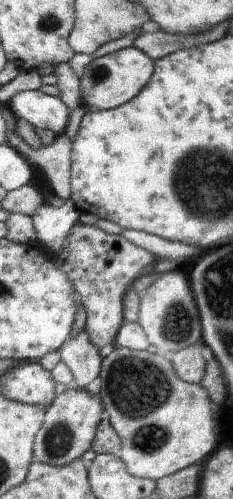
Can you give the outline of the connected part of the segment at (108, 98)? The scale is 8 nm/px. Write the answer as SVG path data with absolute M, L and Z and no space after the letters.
M135 46L93 58L80 78L83 106L97 110L115 109L132 100L147 85L153 72L154 61Z

